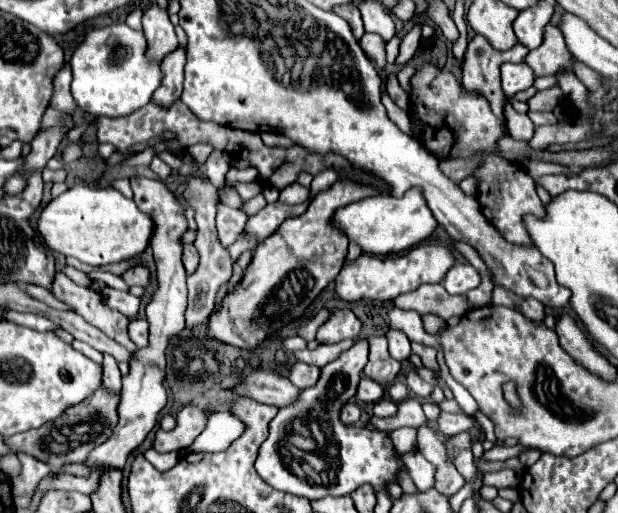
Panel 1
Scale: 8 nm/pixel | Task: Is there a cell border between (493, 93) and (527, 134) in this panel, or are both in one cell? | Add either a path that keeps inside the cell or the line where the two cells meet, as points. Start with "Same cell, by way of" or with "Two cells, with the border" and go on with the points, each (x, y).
Two cells, with the border (508, 135), (505, 111), (507, 102), (509, 100)

